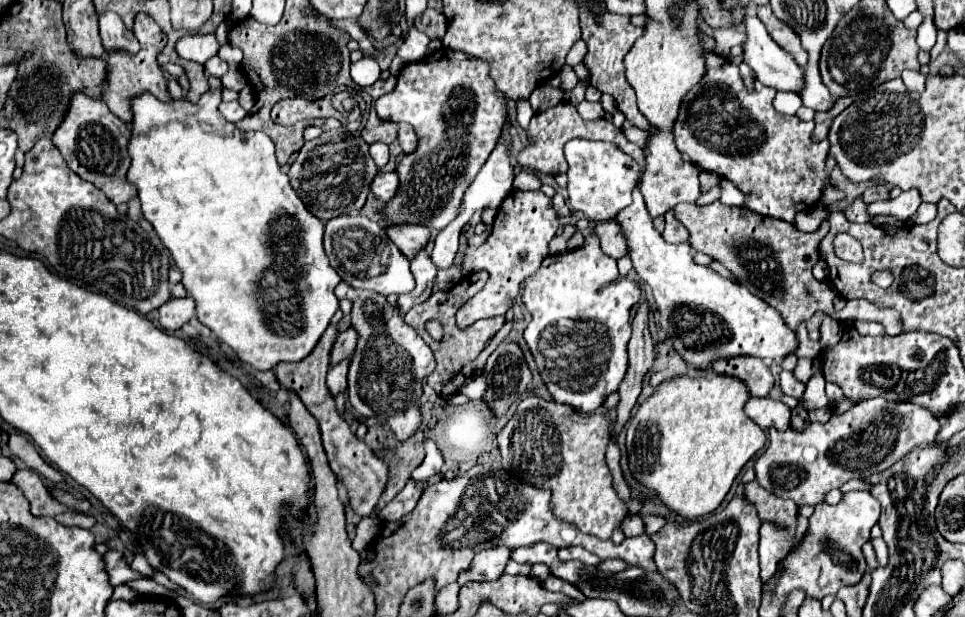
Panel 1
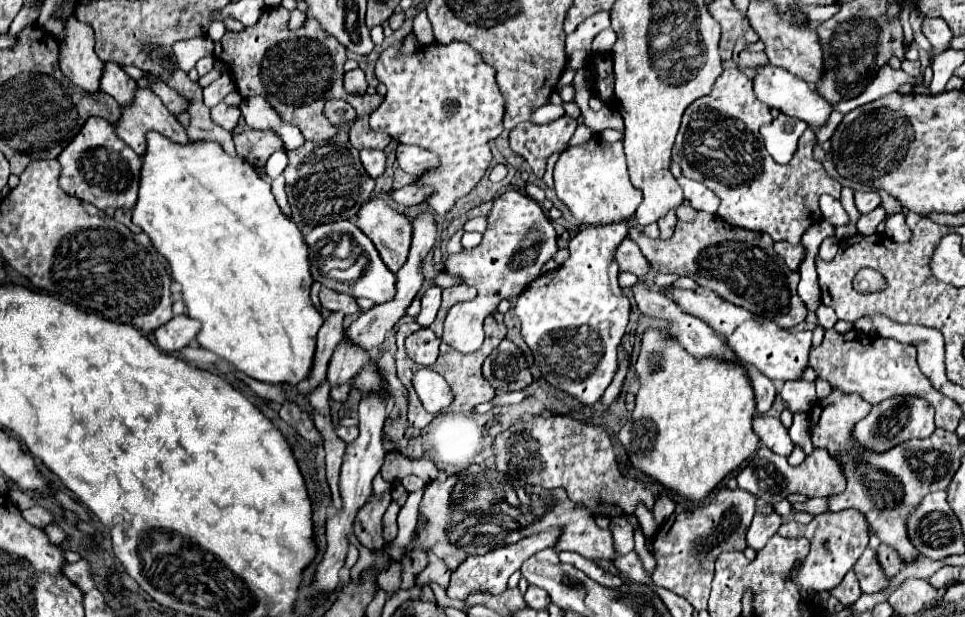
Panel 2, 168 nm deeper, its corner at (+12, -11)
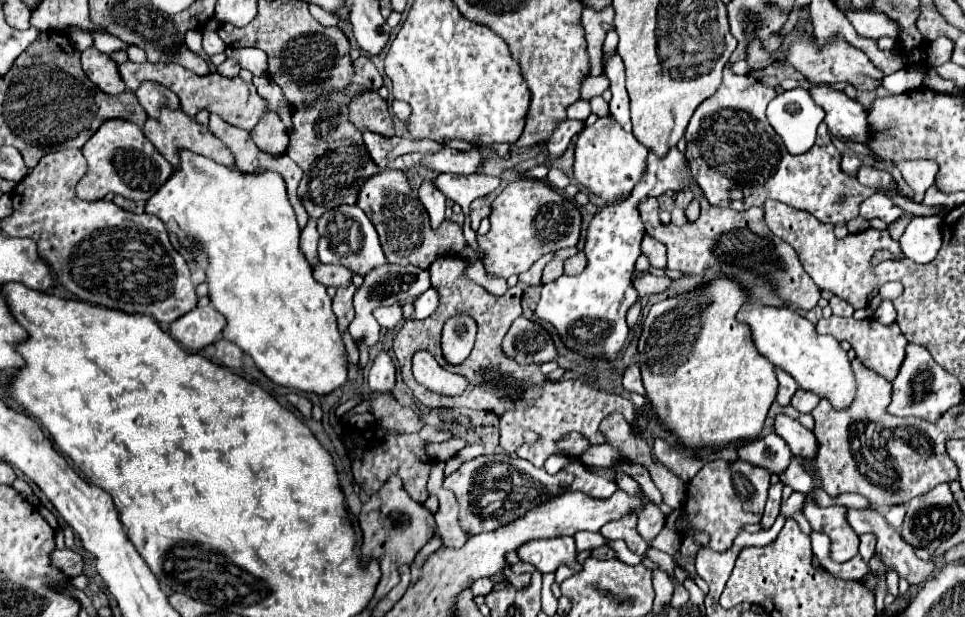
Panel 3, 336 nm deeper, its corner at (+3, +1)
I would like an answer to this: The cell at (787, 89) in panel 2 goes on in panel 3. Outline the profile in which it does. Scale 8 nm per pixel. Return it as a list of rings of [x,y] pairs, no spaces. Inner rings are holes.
[[[813,85],[809,93],[813,93],[813,99],[825,109],[825,123],[831,135],[857,143],[871,139],[867,109],[859,101],[849,99],[843,91],[835,91],[829,85]]]

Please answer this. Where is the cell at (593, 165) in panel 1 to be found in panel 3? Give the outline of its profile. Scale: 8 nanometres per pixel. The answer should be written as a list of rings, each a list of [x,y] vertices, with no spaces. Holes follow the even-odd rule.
[[[613,117],[597,119],[595,125],[585,125],[579,133],[575,147],[575,179],[587,187],[589,193],[603,197],[607,203],[613,203],[633,191],[641,179],[641,173],[645,171],[647,153],[649,149],[643,147],[633,133],[625,133]]]

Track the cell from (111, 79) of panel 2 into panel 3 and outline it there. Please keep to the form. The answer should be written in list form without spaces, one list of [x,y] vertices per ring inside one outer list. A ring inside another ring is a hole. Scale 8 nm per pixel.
[[[145,83],[141,85],[141,89],[137,89],[137,99],[141,103],[141,107],[147,111],[149,117],[159,117],[163,107],[179,107],[179,97],[175,93],[171,93],[169,89],[165,89],[163,85],[155,85],[155,83]]]

